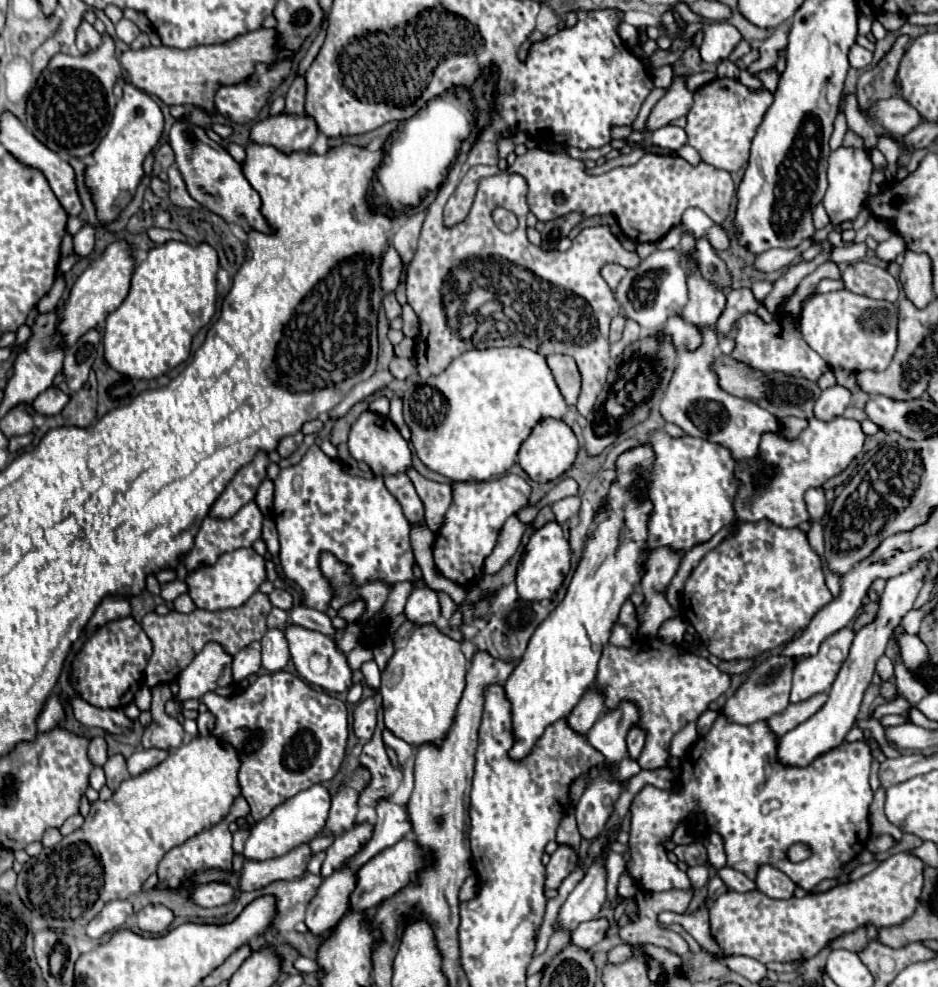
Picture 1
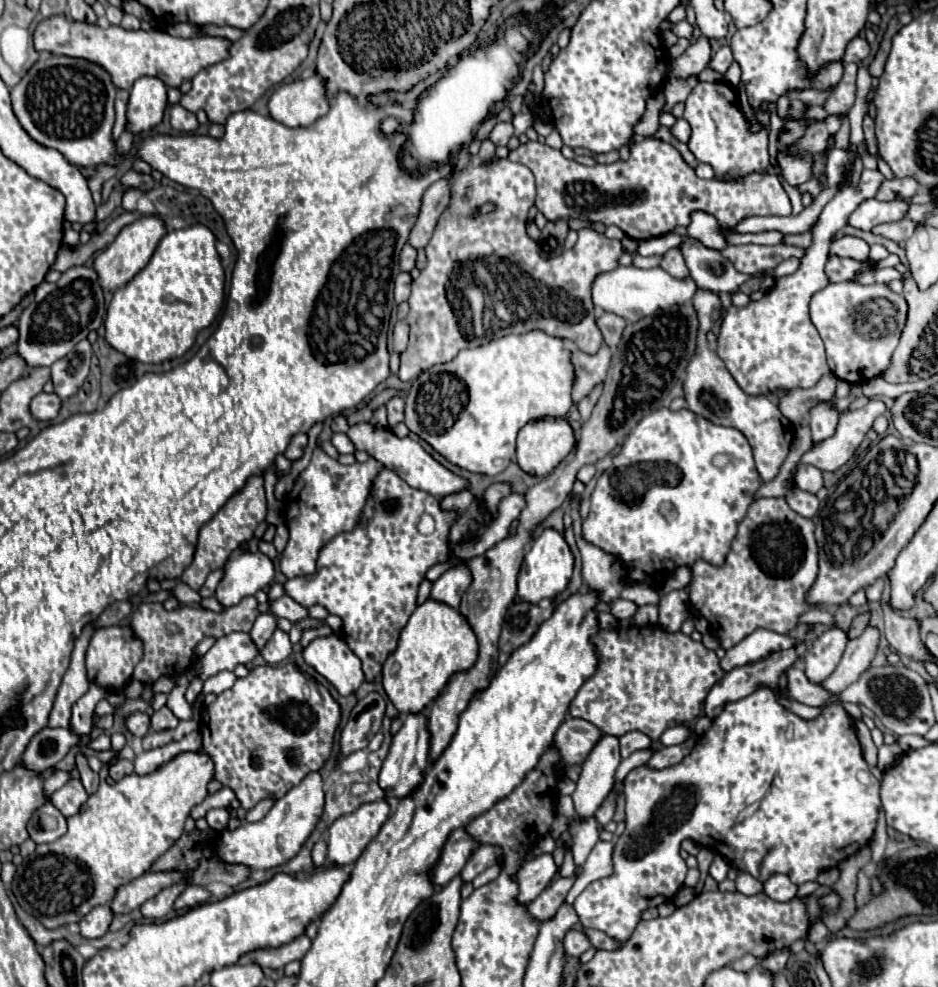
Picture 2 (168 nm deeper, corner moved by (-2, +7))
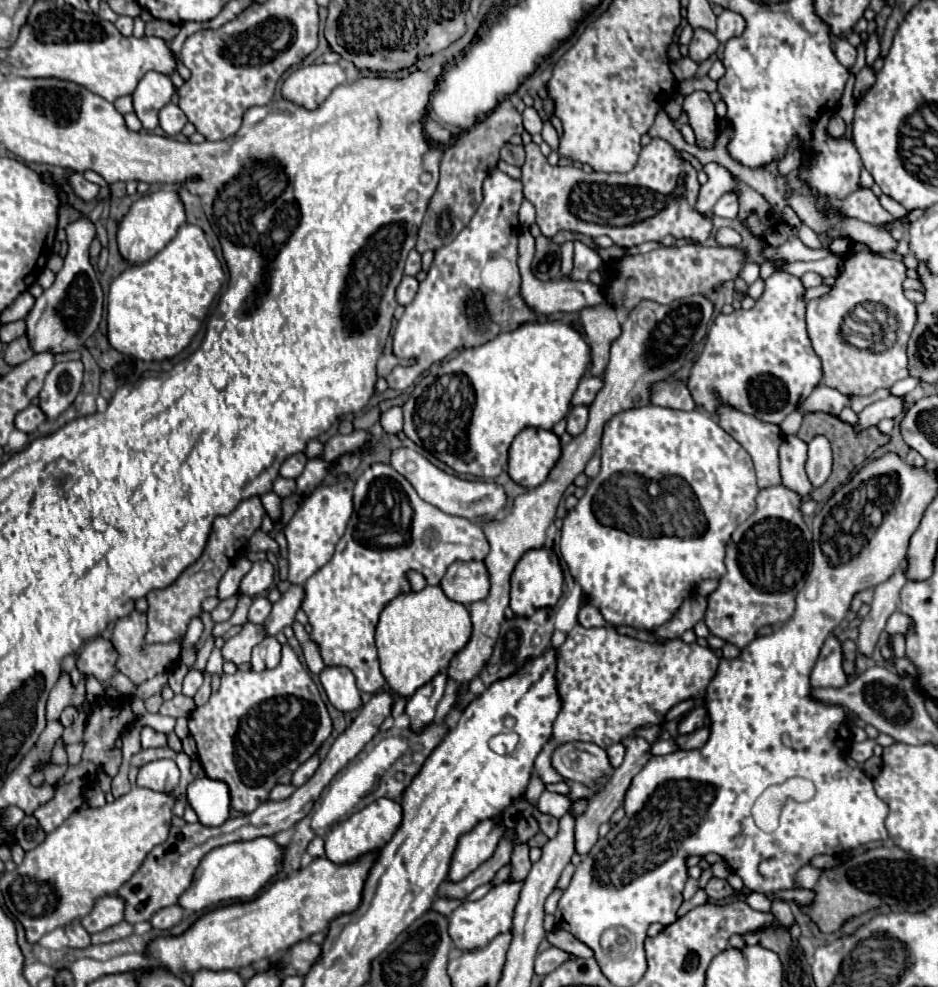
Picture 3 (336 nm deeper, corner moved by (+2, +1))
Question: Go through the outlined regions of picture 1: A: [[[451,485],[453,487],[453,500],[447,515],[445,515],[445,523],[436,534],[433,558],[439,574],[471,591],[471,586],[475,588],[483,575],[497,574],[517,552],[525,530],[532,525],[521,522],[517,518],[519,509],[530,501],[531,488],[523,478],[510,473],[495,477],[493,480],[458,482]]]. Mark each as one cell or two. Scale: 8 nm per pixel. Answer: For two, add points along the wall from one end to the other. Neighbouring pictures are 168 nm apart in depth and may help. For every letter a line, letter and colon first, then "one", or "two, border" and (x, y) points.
A: two, border (516, 515), (511, 515), (502, 524), (494, 548), (482, 563), (484, 574)

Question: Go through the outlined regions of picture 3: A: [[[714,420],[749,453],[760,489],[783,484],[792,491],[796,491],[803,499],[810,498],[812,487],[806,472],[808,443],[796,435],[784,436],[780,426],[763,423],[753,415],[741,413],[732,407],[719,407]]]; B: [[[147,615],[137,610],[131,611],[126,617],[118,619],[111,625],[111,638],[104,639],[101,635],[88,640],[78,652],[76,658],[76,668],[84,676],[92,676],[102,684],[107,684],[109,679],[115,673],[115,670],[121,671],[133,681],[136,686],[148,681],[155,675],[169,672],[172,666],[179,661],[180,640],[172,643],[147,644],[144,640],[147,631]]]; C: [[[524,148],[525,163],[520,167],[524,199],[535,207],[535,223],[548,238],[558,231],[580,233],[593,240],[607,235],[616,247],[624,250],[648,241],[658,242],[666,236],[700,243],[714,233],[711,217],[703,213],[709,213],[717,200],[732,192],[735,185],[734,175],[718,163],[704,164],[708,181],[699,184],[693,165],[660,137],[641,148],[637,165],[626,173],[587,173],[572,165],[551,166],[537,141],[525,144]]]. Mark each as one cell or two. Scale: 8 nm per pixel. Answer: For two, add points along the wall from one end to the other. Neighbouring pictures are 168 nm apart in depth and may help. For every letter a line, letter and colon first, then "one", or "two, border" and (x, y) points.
A: two, border (784, 436), (778, 447), (779, 472), (782, 483)
B: two, border (110, 640), (115, 652), (116, 669)
C: two, border (700, 184), (694, 207), (703, 214)

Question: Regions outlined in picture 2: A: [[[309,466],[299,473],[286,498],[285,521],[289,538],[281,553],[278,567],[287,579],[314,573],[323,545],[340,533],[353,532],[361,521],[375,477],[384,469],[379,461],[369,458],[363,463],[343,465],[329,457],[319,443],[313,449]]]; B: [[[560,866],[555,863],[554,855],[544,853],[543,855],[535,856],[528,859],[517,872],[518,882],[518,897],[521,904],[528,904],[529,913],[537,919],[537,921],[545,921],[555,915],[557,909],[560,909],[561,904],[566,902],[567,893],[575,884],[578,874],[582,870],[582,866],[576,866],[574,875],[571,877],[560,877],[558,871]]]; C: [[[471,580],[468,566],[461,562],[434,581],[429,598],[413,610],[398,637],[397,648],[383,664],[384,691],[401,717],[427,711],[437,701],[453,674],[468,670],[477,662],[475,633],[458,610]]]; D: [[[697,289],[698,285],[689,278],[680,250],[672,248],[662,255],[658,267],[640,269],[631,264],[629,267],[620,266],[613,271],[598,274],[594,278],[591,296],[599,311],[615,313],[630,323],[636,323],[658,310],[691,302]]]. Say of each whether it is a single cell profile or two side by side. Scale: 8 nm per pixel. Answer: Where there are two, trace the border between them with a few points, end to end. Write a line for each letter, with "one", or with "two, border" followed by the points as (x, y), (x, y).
A: one
B: two, border (557, 875), (543, 890), (528, 904)
C: two, border (428, 599), (440, 601), (457, 610)
D: two, border (659, 266), (674, 276), (688, 278)

